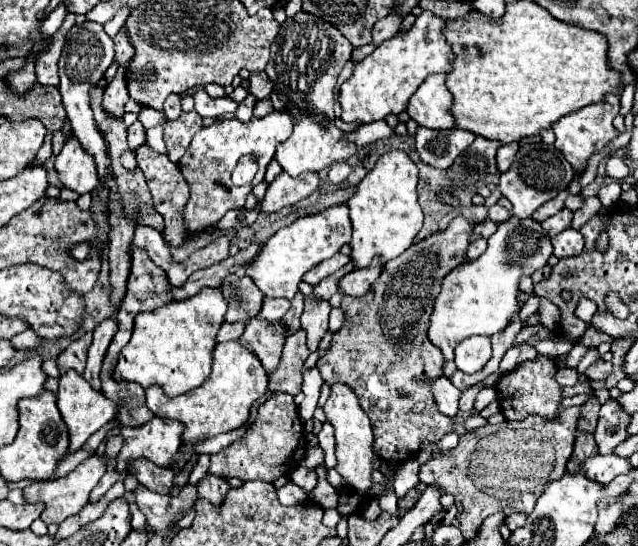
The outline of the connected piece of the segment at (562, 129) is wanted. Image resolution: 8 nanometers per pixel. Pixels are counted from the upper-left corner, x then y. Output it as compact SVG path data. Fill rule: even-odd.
M609 94L605 96L603 104L589 104L577 112L571 112L569 116L563 116L561 120L557 120L557 124L553 124L553 132L555 132L555 148L559 148L567 162L573 166L573 170L577 174L581 174L591 156L595 156L597 152L601 152L613 138L619 136L617 128L613 126L613 118L619 114L620 111L620 96Z

